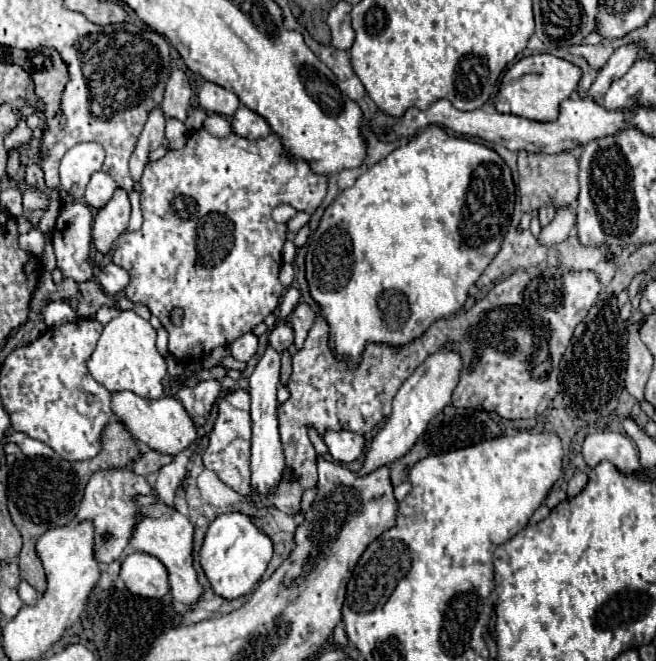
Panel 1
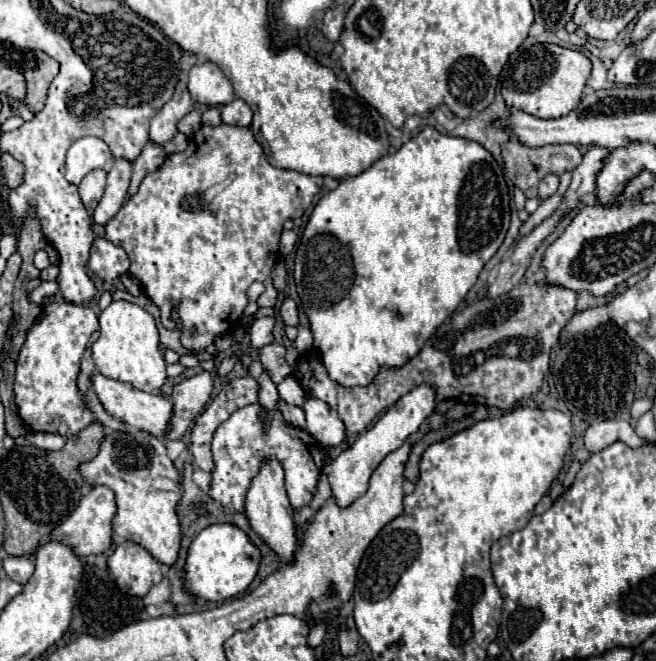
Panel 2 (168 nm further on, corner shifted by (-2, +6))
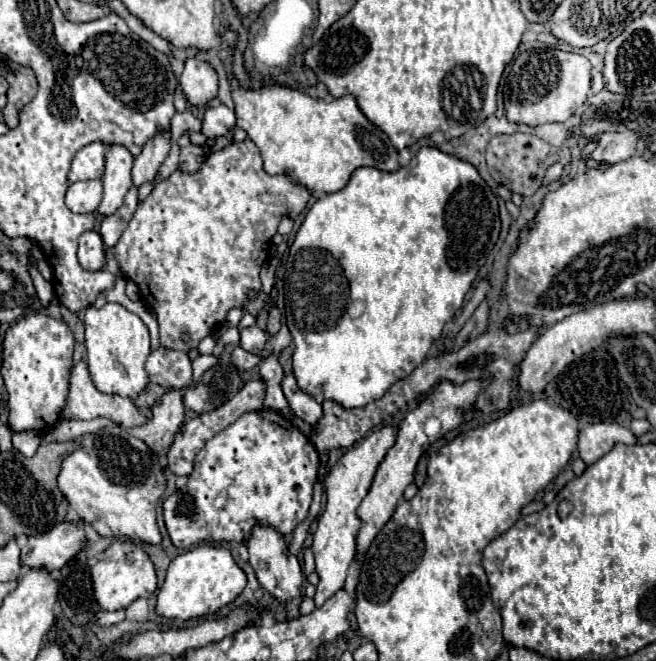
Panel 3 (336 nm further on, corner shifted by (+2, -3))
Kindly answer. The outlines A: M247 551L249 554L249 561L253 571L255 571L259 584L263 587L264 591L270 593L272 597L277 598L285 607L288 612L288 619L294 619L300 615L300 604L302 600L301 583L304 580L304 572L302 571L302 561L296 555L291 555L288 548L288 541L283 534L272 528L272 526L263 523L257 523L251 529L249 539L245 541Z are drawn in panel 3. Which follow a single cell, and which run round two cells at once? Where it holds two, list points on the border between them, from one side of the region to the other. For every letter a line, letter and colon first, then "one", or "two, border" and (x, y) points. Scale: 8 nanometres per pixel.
A: one

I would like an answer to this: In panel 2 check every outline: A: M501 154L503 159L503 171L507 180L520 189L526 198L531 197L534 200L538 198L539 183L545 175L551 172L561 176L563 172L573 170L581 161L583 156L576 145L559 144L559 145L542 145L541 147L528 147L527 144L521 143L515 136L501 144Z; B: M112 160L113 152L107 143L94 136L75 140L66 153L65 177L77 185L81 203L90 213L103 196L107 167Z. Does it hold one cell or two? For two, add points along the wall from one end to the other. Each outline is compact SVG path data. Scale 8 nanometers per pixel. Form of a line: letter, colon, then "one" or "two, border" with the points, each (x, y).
A: one
B: two, border (106, 169), (94, 168), (76, 184)

